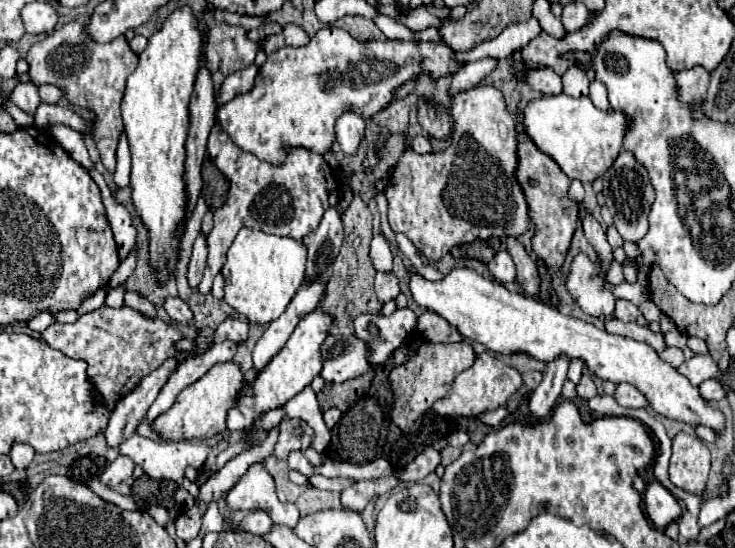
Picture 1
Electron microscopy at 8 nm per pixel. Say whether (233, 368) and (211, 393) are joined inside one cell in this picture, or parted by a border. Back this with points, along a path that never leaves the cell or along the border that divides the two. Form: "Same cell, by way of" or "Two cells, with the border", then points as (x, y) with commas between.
Same cell, by way of (224, 378)

